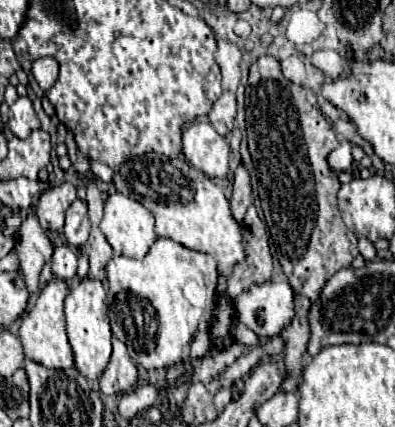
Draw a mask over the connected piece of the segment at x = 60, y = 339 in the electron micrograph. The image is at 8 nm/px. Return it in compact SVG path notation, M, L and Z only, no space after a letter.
M53 280L49 282L37 302L35 308L23 318L21 328L19 328L19 338L23 342L23 350L25 356L37 364L43 364L45 368L61 368L67 370L73 366L73 350L67 342L67 334L65 334L65 314L63 314L63 302L65 296L69 294L69 288L63 280Z

